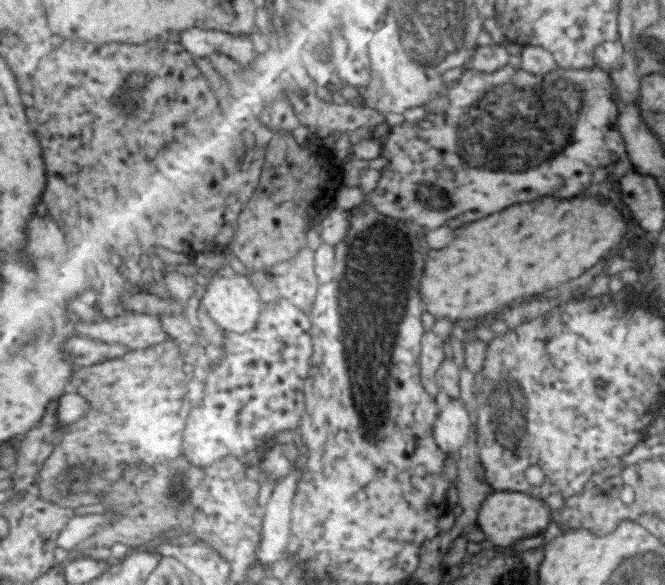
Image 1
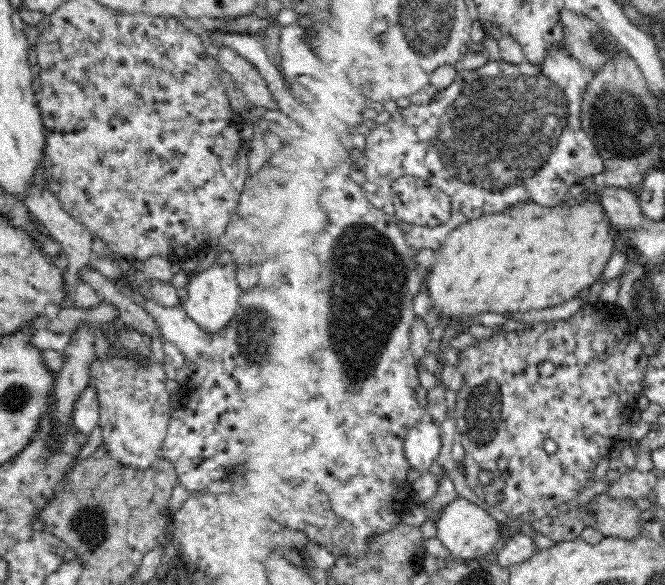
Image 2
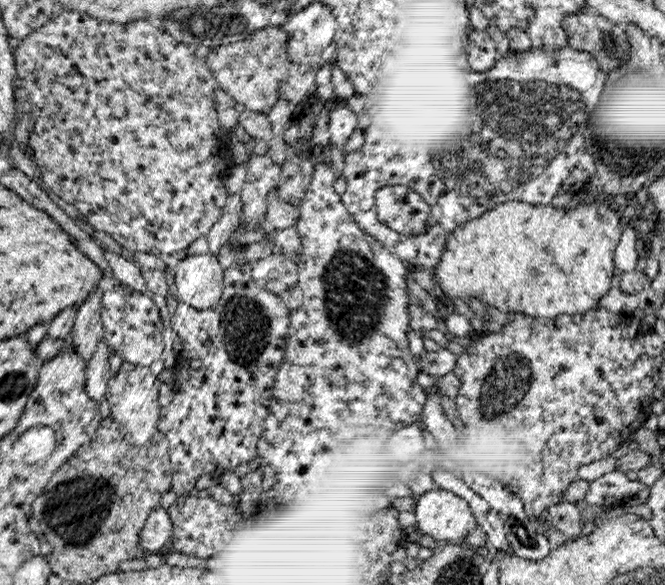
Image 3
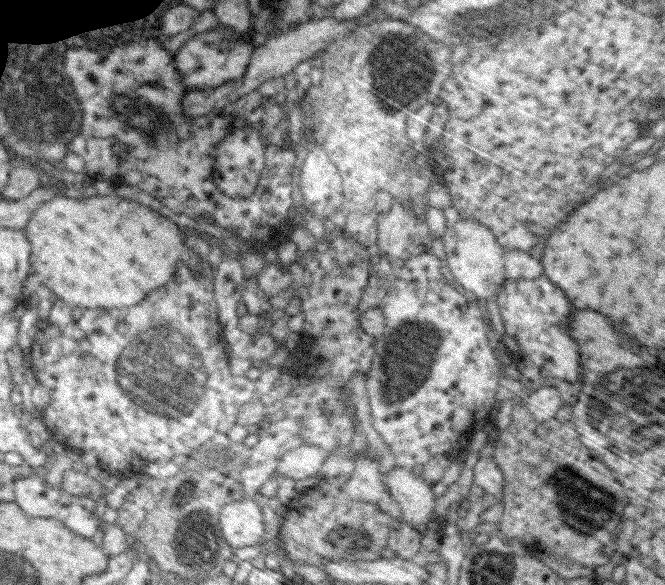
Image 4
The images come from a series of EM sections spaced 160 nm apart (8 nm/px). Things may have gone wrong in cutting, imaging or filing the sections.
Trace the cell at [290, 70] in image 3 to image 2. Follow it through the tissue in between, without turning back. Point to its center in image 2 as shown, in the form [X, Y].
[255, 90]

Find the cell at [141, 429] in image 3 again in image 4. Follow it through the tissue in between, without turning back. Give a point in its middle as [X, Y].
[543, 404]

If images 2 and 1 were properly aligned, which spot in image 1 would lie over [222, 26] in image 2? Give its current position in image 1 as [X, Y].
[216, 35]

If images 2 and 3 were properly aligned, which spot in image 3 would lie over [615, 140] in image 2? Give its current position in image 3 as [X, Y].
[624, 155]

